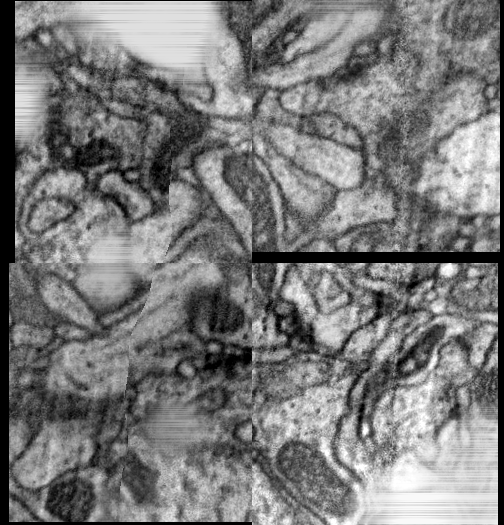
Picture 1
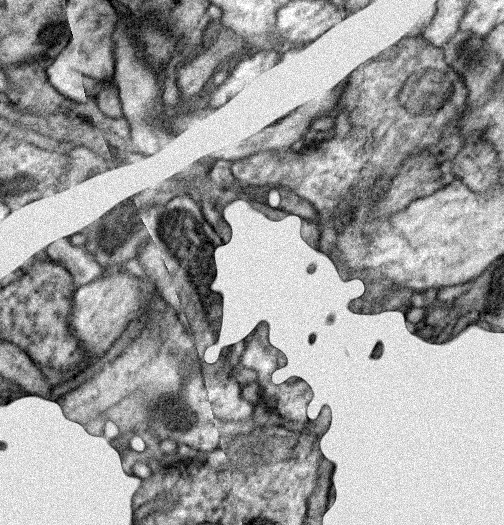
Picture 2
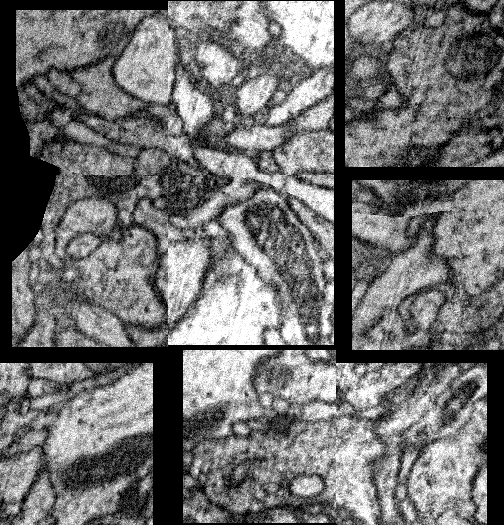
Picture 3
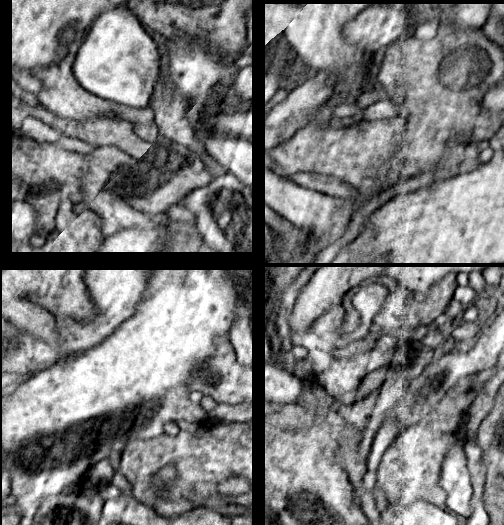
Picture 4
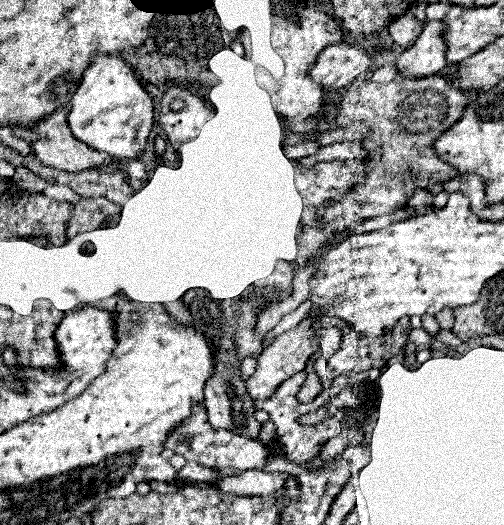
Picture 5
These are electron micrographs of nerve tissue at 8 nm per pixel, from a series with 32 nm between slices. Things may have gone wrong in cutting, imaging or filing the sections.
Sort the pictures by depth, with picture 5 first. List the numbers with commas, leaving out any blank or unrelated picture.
5, 4, 3, 2, 1

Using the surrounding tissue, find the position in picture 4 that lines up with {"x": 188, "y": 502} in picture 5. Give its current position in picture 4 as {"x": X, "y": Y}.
{"x": 218, "y": 442}

